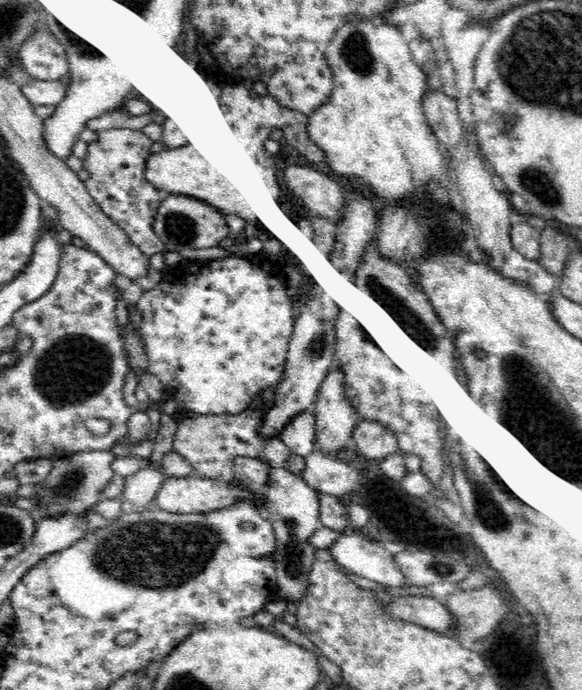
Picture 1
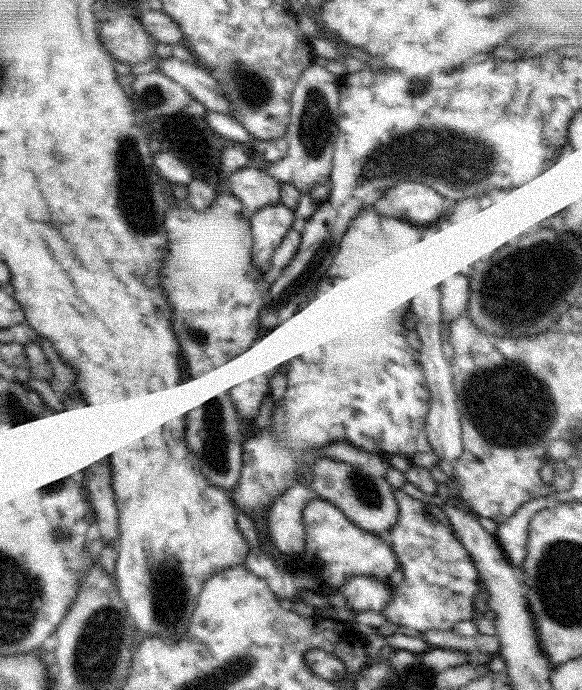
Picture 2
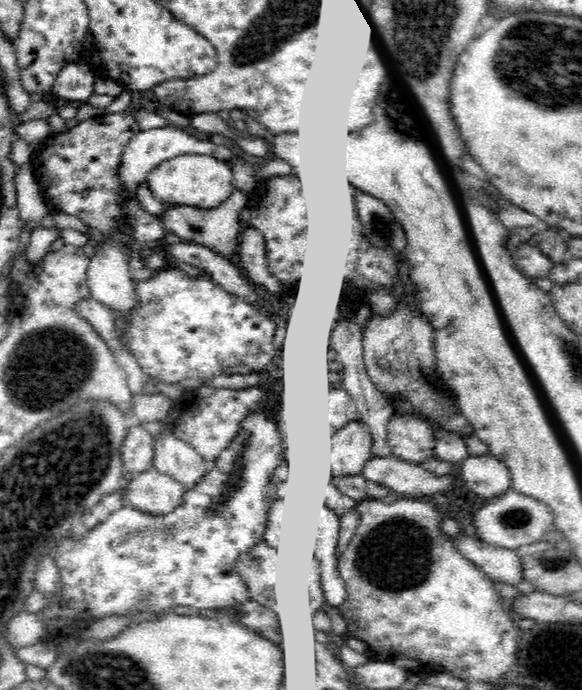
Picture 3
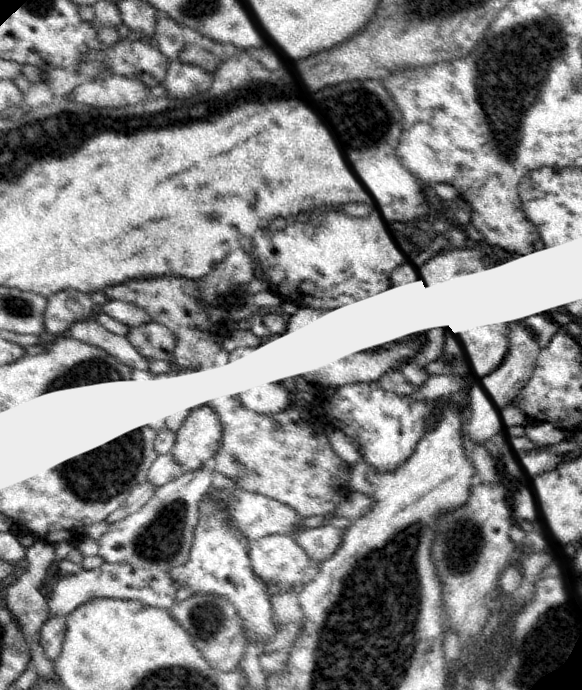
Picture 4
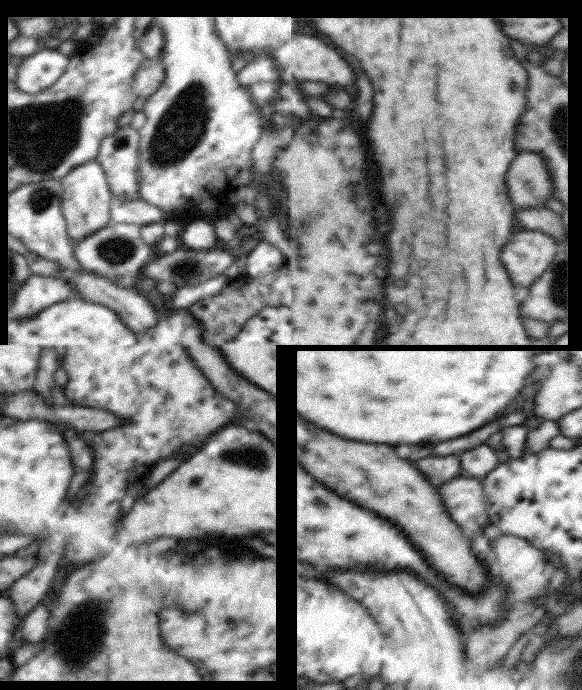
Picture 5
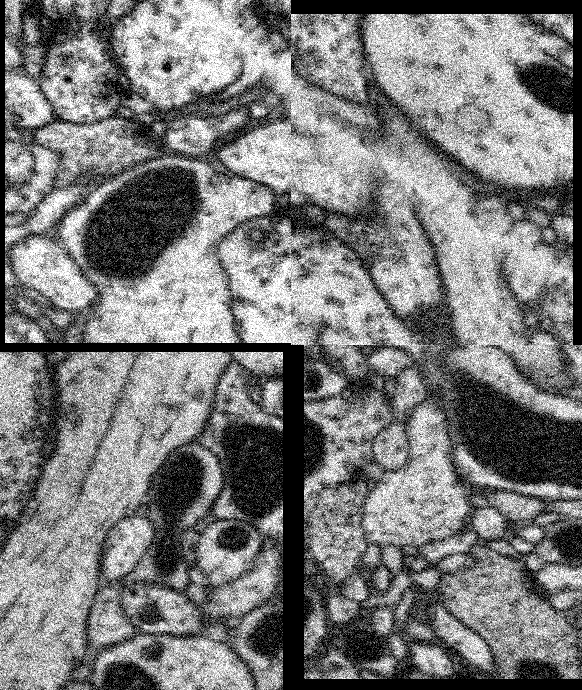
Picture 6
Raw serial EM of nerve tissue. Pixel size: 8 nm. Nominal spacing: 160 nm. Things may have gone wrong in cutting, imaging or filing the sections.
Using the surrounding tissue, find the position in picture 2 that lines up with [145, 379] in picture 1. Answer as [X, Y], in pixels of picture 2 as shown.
[433, 370]

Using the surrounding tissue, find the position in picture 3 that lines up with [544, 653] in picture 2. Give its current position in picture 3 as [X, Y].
[5, 106]

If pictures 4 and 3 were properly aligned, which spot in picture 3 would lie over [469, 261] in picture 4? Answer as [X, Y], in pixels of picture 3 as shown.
[190, 156]

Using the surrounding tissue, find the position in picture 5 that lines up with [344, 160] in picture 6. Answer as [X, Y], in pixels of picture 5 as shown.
[220, 467]

